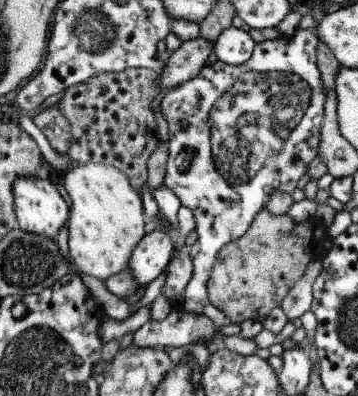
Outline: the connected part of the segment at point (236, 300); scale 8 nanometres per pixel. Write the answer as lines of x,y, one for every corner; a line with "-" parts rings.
266,208
261,210
241,238
229,242
219,250
207,282
208,300
224,312
229,324
265,318
273,308
281,306
287,292
305,274
307,265
323,254
322,243
327,238
326,226
326,221
315,217
303,223
295,223
286,214
272,216

